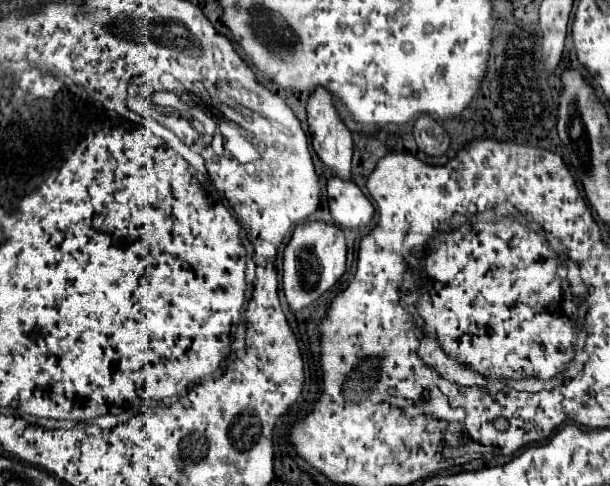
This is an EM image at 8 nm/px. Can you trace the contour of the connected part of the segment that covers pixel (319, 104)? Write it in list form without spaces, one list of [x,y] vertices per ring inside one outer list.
[[[317,89],[307,105],[307,115],[309,115],[309,131],[311,131],[311,143],[313,151],[317,157],[323,161],[325,167],[331,167],[333,173],[341,179],[351,179],[351,155],[353,155],[353,141],[351,141],[351,131],[345,127],[345,123],[339,119],[333,99],[329,91]]]

